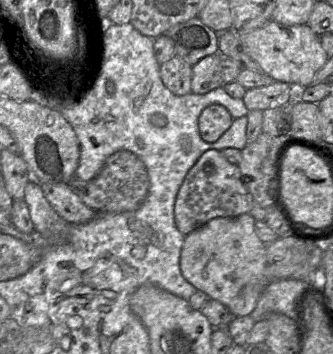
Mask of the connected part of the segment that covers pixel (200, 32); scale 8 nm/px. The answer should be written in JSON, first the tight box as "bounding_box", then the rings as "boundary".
{"bounding_box":[163,17,219,66],"boundary":[[[198,17],[171,27],[163,35],[173,40],[175,55],[183,58],[191,66],[204,57],[219,53],[218,33]]]}

